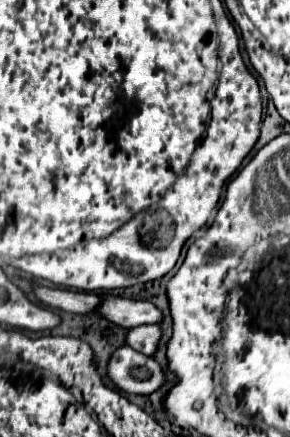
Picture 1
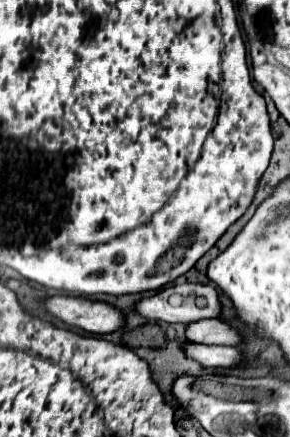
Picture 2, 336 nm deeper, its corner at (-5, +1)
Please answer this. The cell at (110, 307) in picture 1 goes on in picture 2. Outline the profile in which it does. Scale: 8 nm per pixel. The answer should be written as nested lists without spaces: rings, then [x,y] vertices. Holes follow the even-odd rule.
[[[203,319],[199,323],[189,323],[185,335],[193,343],[231,345],[231,347],[241,347],[243,345],[241,331],[233,325],[229,325],[229,323],[219,321],[219,319]]]

